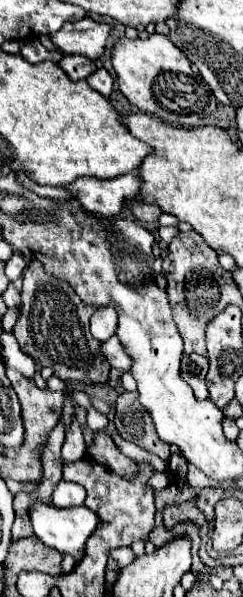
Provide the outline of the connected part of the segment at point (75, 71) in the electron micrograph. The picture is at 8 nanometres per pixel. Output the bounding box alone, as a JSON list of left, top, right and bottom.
[59,55,97,81]

